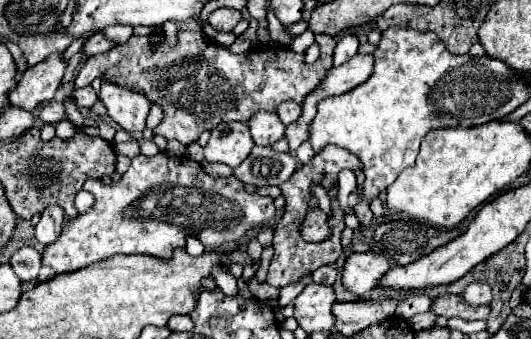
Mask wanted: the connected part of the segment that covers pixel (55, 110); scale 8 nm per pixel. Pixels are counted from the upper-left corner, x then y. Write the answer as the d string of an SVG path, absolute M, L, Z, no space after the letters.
M49 101L49 103L45 103L43 109L41 109L41 113L39 113L39 117L41 117L41 121L45 121L45 123L69 121L69 117L67 117L67 113L65 113L65 107L63 107L63 103L59 103L59 101Z

